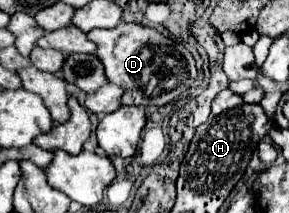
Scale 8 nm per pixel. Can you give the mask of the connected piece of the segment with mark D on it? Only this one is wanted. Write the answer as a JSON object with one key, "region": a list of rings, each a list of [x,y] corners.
{"region":[[[120,22],[116,28],[110,30],[92,30],[88,38],[98,46],[96,56],[106,68],[106,78],[112,84],[124,88],[122,104],[140,108],[166,106],[170,102],[176,102],[198,80],[196,60],[192,52],[182,42],[162,36],[154,28]]]}

